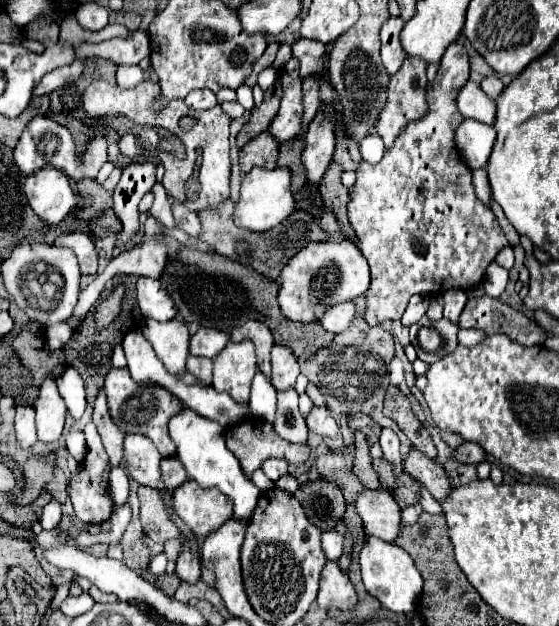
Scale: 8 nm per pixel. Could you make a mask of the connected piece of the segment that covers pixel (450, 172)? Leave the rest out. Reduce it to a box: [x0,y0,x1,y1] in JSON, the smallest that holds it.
[348,42,510,326]

